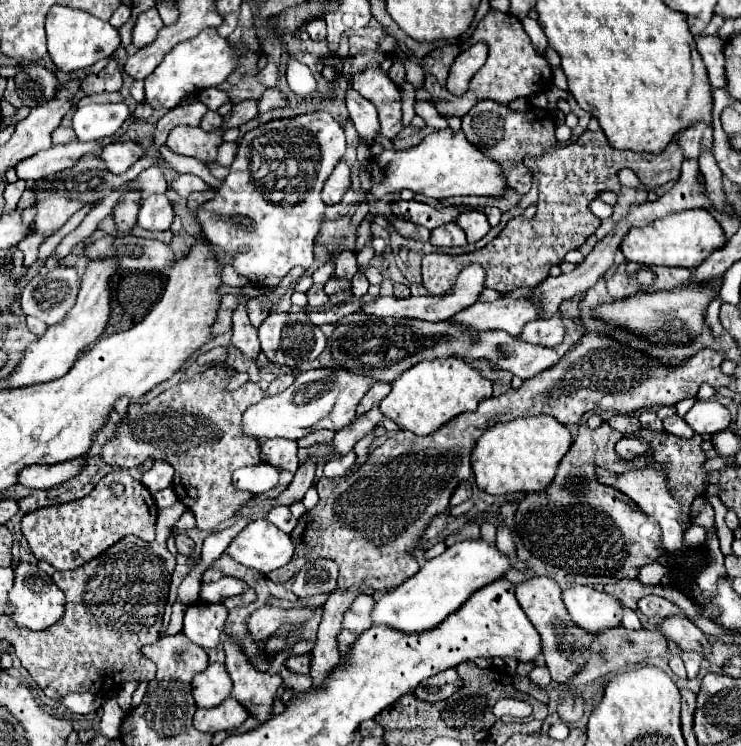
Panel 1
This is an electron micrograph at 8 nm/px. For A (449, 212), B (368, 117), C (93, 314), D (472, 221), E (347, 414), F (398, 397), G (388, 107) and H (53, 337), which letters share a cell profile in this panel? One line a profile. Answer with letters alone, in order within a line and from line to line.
A
B
C H
D
E
F
G

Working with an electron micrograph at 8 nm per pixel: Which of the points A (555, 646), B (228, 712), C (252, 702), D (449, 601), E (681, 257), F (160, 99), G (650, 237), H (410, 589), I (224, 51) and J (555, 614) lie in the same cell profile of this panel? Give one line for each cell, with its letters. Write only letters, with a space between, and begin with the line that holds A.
A J
B
C
D H
E G
F I

